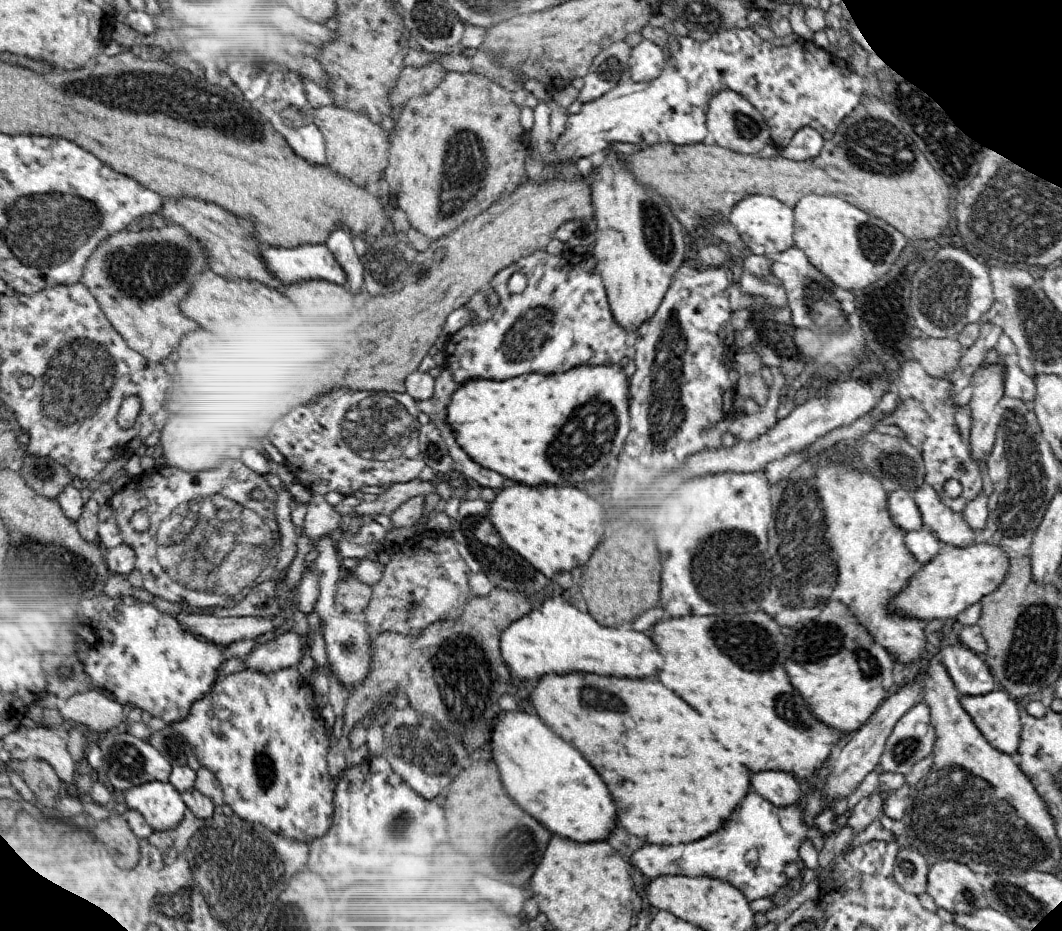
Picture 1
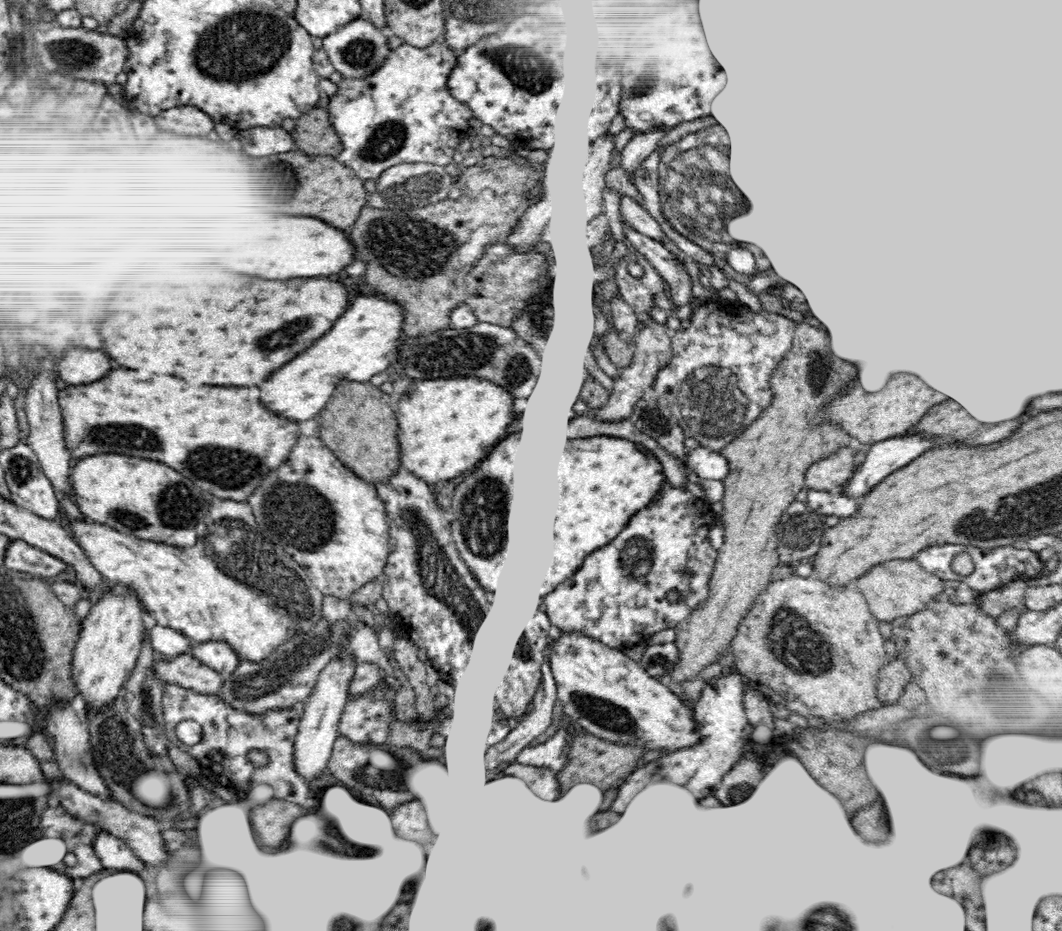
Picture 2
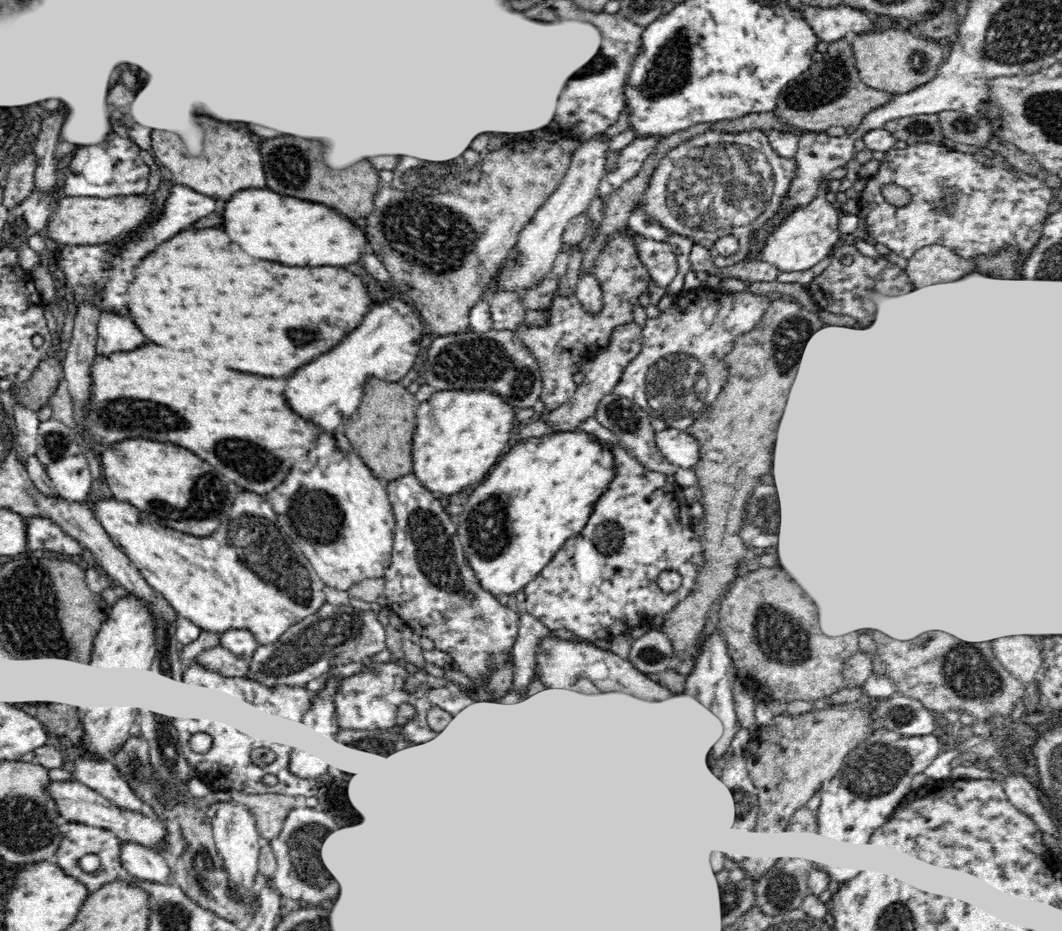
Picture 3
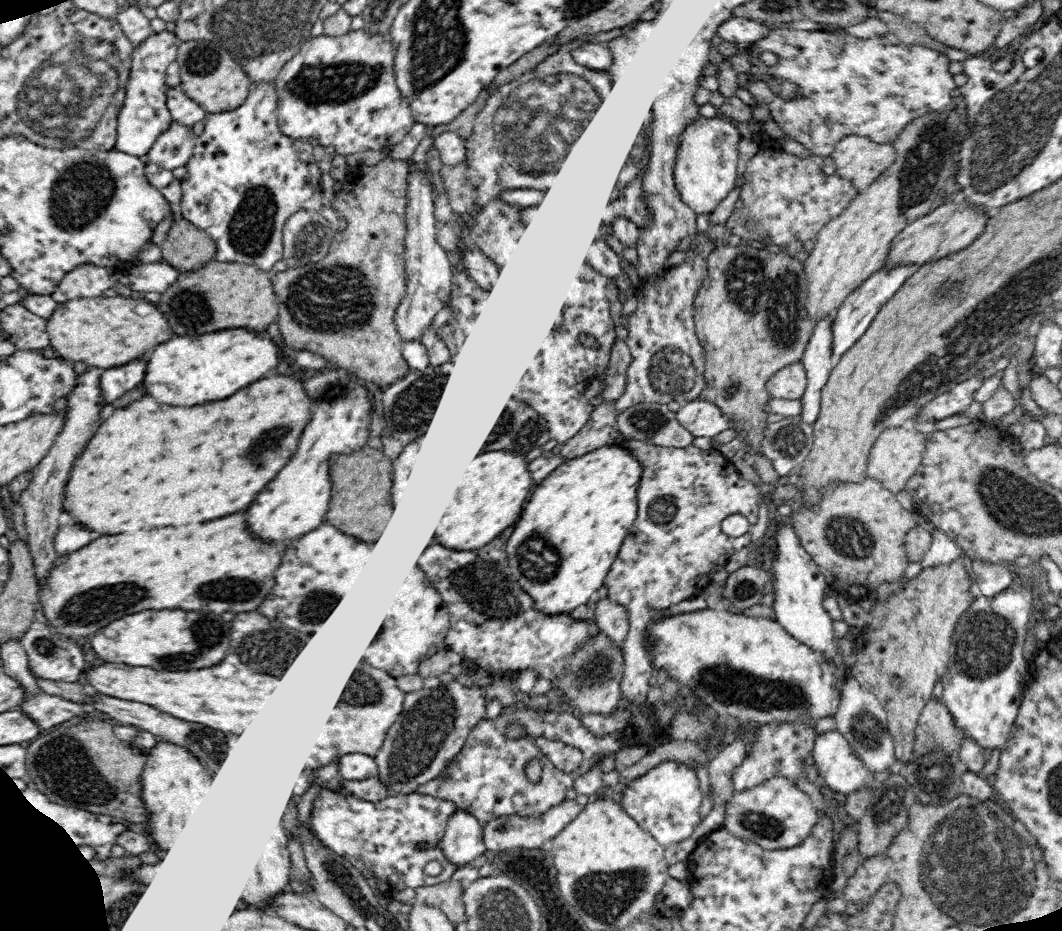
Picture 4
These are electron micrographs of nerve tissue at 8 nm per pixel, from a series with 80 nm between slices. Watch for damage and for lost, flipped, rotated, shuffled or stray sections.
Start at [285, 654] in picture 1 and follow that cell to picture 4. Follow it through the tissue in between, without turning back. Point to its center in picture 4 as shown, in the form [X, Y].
[429, 267]

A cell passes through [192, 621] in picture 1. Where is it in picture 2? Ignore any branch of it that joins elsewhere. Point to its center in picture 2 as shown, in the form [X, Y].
[641, 145]

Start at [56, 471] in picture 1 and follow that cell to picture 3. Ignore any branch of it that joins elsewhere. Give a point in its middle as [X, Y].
[925, 129]

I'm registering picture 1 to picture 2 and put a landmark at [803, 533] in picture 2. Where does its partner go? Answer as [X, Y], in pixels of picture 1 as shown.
[386, 267]

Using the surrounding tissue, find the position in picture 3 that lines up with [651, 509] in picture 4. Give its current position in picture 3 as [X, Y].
[595, 527]

